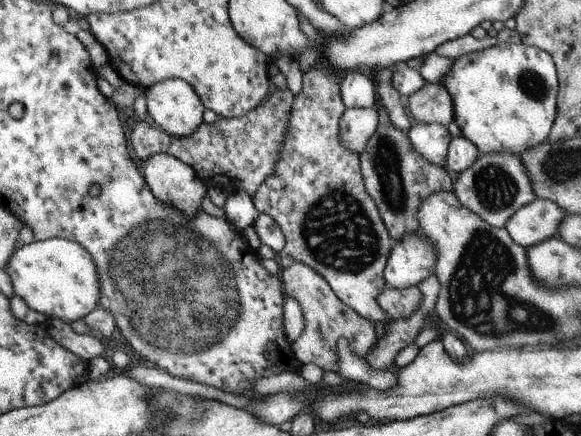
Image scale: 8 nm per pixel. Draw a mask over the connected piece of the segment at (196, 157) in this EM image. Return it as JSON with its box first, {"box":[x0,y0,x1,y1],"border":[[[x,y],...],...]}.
{"box":[129,88,293,199],"border":[[[272,88],[262,103],[245,115],[237,118],[218,117],[213,123],[202,122],[189,137],[175,137],[162,130],[149,127],[139,120],[130,121],[129,145],[138,159],[143,162],[155,153],[175,157],[189,165],[206,186],[215,186],[225,193],[245,191],[253,199],[257,187],[273,173],[273,167],[279,159],[279,149],[283,135],[289,125],[293,95],[288,91]]]}

